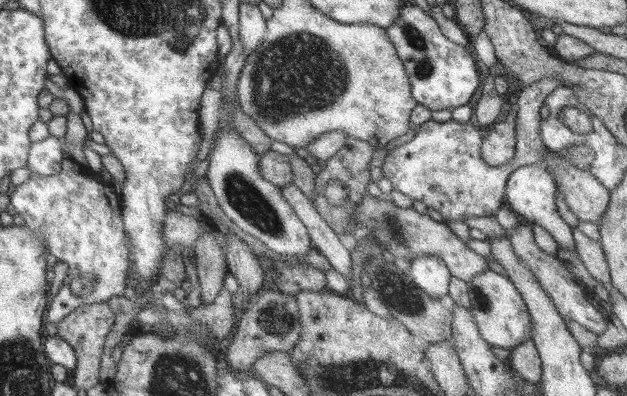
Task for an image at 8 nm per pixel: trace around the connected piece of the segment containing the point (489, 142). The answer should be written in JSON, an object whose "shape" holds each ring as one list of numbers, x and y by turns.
{"shape":[[513,112,498,120,484,139,480,148,483,160,492,167,507,164,516,151,516,124,513,124]]}

